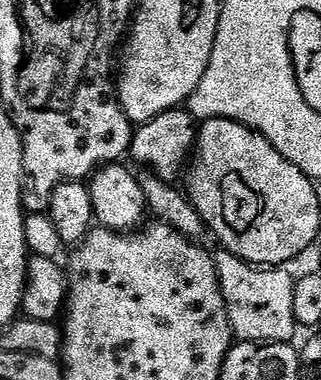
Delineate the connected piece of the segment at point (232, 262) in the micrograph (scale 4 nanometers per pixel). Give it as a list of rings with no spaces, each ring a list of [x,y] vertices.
[[[223,249],[217,252],[214,255],[216,272],[233,336],[241,343],[292,343],[298,332],[294,317],[293,276],[288,276],[284,269],[247,263],[245,259]]]

